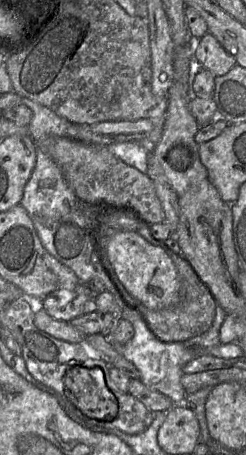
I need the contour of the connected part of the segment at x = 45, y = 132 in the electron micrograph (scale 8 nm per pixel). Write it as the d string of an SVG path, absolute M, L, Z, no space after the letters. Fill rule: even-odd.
M27 97L21 98L21 104L24 104L33 112L33 117L28 128L34 142L37 140L44 140L49 136L67 137L69 127L72 125L80 125L71 123L57 115L51 109L42 106Z

